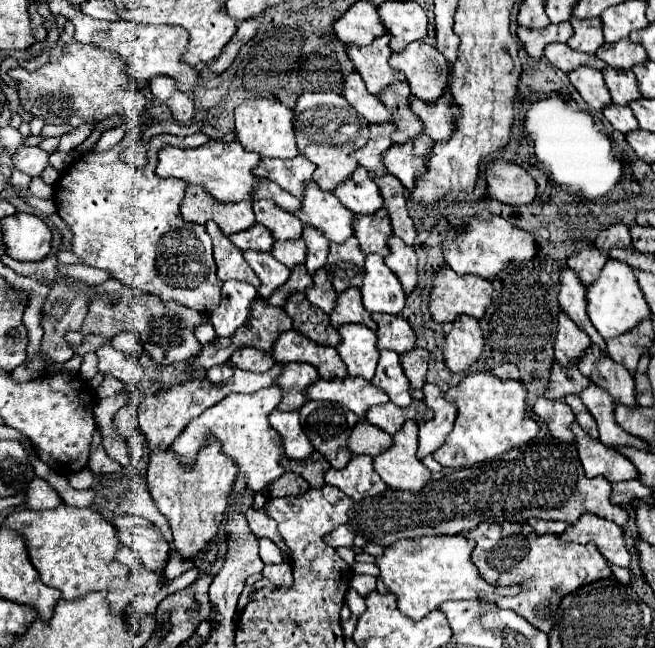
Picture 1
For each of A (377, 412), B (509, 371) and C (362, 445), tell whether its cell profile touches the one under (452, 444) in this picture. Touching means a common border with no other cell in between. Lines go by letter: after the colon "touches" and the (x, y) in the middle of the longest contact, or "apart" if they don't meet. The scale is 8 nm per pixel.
A: apart
B: touches (502, 379)
C: apart

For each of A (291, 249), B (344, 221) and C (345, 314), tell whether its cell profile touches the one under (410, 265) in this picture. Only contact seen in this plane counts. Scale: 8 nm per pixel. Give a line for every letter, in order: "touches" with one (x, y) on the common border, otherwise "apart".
A: apart
B: apart
C: apart

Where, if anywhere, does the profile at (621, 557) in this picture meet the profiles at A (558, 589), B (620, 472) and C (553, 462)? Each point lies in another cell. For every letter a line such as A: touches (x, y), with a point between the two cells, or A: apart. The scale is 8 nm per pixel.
A: touches (586, 543)
B: apart
C: touches (597, 515)

